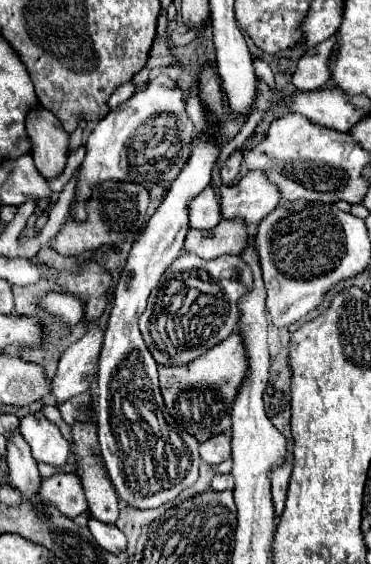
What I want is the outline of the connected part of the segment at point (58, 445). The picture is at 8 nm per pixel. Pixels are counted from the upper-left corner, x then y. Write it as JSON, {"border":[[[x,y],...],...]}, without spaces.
{"border":[[[42,411],[30,413],[20,419],[20,433],[32,449],[32,457],[38,463],[64,465],[70,455],[70,445],[62,437],[60,429],[44,417]]]}

